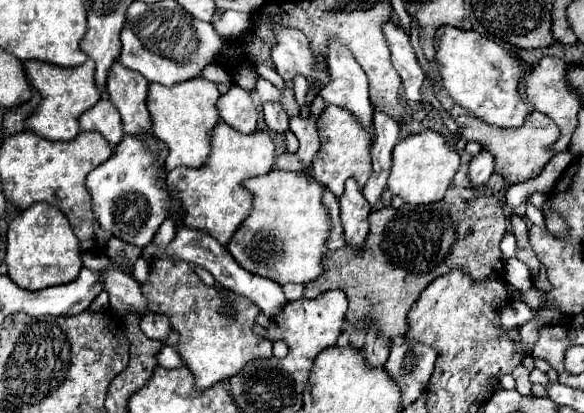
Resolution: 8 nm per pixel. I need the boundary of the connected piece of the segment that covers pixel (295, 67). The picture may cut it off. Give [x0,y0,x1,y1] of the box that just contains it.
[272,27,328,85]

